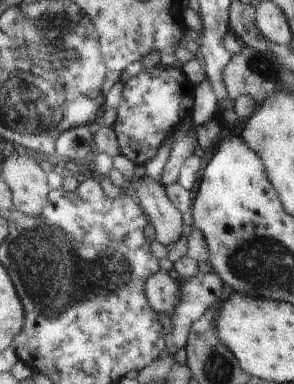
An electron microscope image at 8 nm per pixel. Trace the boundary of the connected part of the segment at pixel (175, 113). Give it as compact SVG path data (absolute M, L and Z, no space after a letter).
M159 65L145 69L124 84L119 117L114 124L122 154L144 169L159 154L163 142L194 112L198 85L179 66Z

